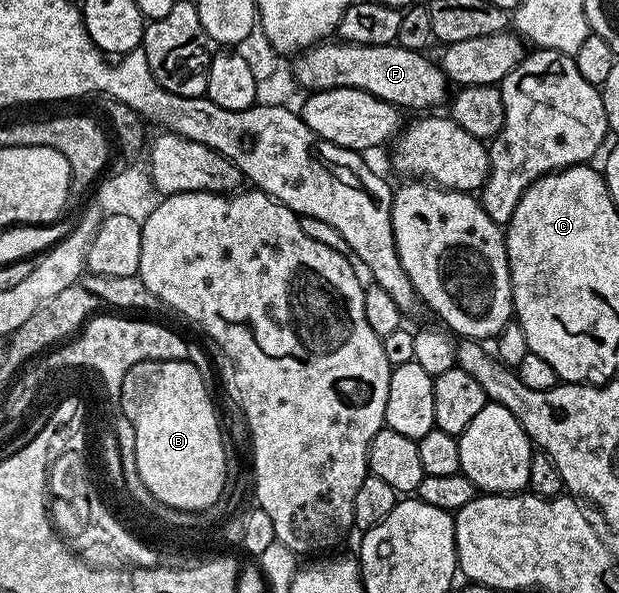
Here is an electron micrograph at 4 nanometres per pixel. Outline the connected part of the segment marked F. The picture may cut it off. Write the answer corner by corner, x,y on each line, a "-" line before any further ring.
327,39
310,49
304,49
302,53
294,58
293,68
295,80
307,91
318,91
320,89
336,89
337,87
353,87
361,91
369,91
369,95
377,95
385,99
390,105
399,106
400,110
419,109
415,111
431,111
434,105
439,105
448,100
449,82
443,74
442,68
435,65
427,58
426,52
418,49
406,49
400,45
351,45
348,41
338,39

